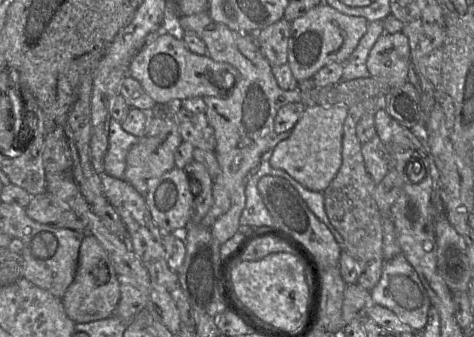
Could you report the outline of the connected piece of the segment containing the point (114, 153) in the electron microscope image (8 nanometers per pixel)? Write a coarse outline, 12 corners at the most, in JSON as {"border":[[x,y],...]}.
{"border":[[109,122],[104,171],[123,179],[129,149],[139,138]]}

